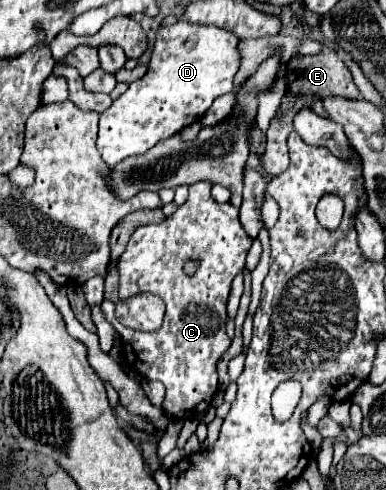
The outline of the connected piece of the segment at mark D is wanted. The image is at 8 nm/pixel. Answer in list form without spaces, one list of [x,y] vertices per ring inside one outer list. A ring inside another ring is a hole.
[[[178,21],[176,25],[160,25],[156,31],[156,43],[150,59],[150,71],[136,83],[128,87],[128,91],[118,97],[106,111],[100,113],[100,129],[98,129],[98,151],[106,165],[116,165],[126,157],[146,153],[158,141],[168,139],[180,133],[184,127],[198,121],[204,111],[214,103],[216,97],[232,91],[232,79],[240,67],[240,51],[238,41],[232,31],[224,31],[222,27],[198,25]]]

